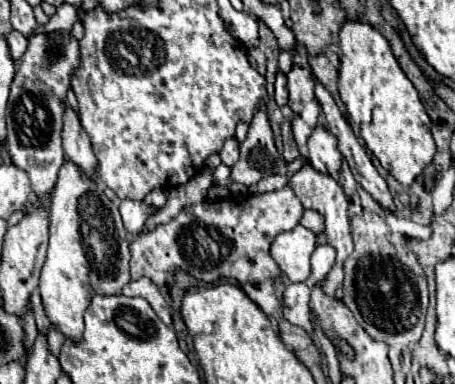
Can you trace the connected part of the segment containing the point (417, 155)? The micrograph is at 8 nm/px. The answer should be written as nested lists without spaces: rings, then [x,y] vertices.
[[[347,19],[339,33],[339,49],[339,95],[351,123],[359,125],[369,151],[399,183],[413,183],[435,155],[431,119],[417,89],[399,67],[387,39],[369,23]]]

